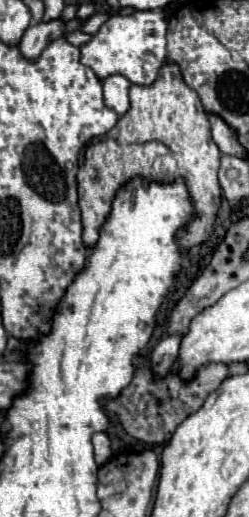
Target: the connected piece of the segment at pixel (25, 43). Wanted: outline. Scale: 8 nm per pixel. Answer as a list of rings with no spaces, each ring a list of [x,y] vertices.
[[[53,20],[53,22],[47,22],[47,24],[35,24],[35,26],[29,26],[27,32],[23,34],[21,42],[19,42],[19,50],[21,54],[33,62],[41,56],[43,48],[57,40],[57,38],[63,38],[63,30],[65,30],[65,24],[61,20]]]

